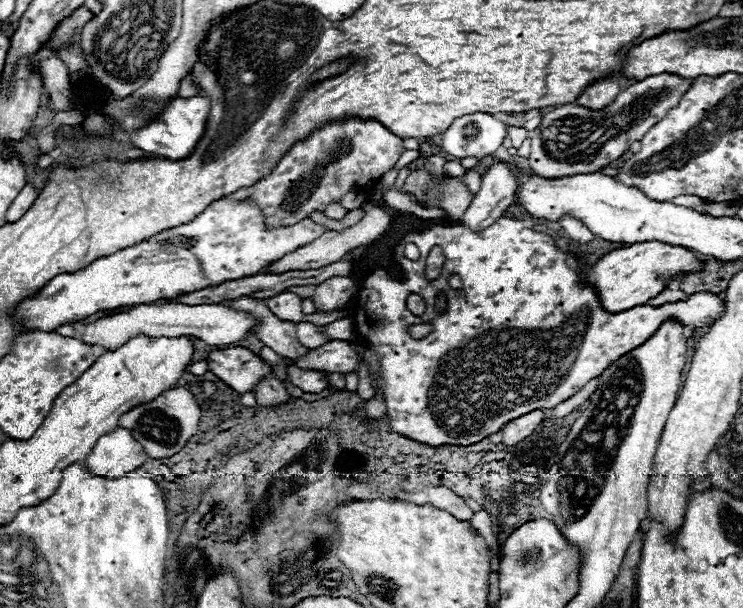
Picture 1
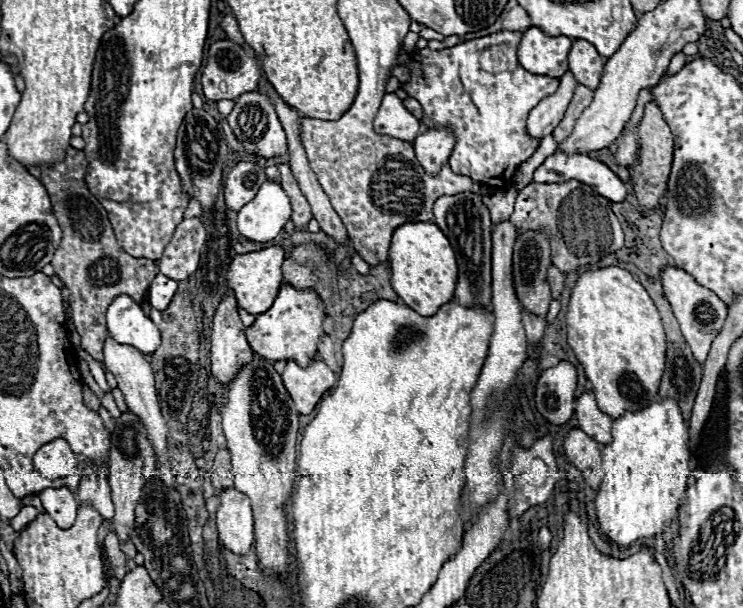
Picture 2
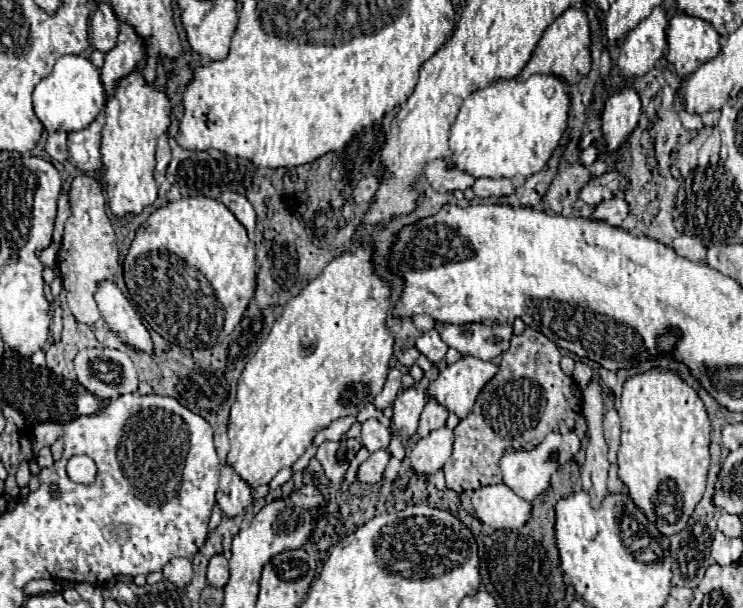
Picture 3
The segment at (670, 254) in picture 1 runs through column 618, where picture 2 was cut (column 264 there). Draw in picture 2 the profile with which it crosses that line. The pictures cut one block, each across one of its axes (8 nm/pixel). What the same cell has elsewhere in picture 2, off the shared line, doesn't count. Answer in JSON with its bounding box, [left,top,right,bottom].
[226,246,284,314]

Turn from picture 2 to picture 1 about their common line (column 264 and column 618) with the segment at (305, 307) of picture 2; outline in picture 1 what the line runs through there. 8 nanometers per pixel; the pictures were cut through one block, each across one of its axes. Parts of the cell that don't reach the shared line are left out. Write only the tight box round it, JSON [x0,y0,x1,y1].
[354,216,724,446]

